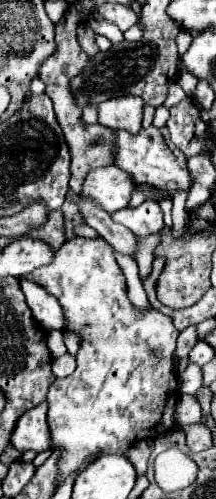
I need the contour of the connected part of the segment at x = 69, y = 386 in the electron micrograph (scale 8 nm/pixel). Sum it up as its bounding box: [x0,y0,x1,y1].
[25,238,179,482]

